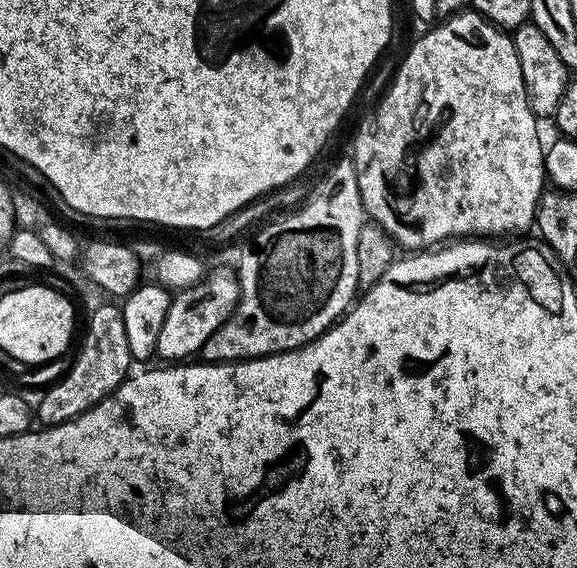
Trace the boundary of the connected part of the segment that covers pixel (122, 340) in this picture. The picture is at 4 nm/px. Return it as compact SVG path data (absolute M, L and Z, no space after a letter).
M100 305L92 313L88 321L88 330L84 333L84 342L80 345L80 354L76 362L68 369L68 374L61 379L57 385L52 385L41 392L40 402L34 407L34 417L41 426L51 427L53 425L67 425L75 422L77 417L83 417L86 411L97 408L100 402L108 400L110 394L116 392L118 386L123 385L125 377L129 376L130 367L134 362L130 355L130 347L126 343L126 326L122 323L122 311L120 305Z

